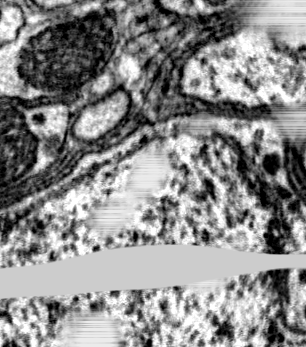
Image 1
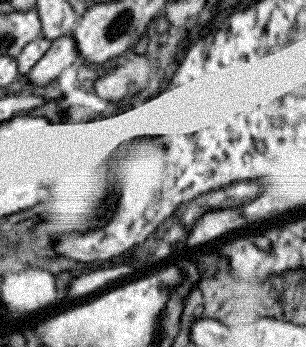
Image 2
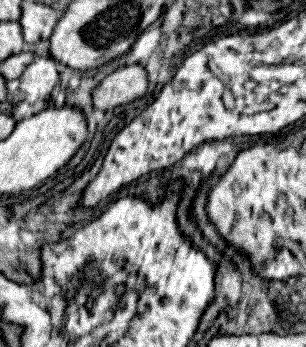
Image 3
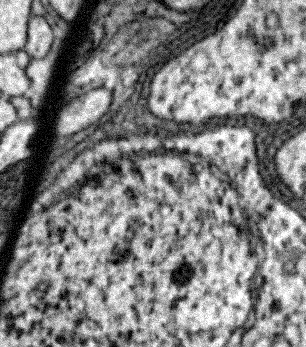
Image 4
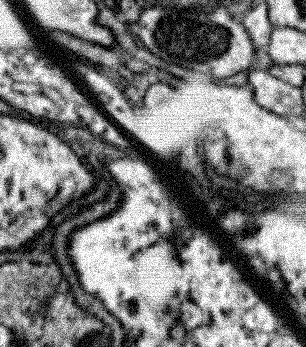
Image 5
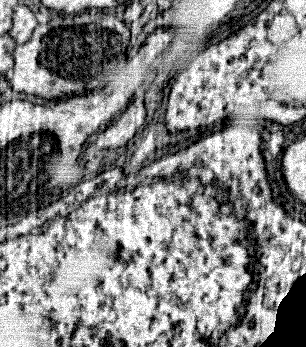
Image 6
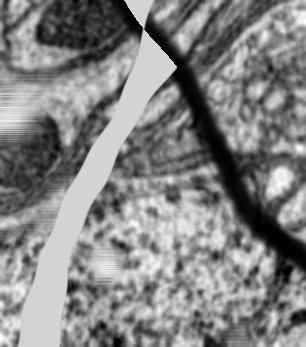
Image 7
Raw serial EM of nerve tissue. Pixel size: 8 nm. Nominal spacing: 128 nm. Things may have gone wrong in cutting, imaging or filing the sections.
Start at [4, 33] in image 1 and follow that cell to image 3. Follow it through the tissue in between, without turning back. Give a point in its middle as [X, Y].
[38, 20]

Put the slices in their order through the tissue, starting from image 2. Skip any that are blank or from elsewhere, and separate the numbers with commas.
2, 3, 5, 7, 6, 4, 1

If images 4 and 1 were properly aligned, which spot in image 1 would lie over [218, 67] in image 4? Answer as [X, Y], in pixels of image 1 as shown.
[234, 61]

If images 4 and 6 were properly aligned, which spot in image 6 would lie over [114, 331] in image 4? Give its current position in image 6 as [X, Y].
[137, 335]

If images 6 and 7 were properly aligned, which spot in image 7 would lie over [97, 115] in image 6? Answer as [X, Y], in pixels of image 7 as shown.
[97, 89]

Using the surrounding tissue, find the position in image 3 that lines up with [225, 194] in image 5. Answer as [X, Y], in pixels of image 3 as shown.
[64, 181]

